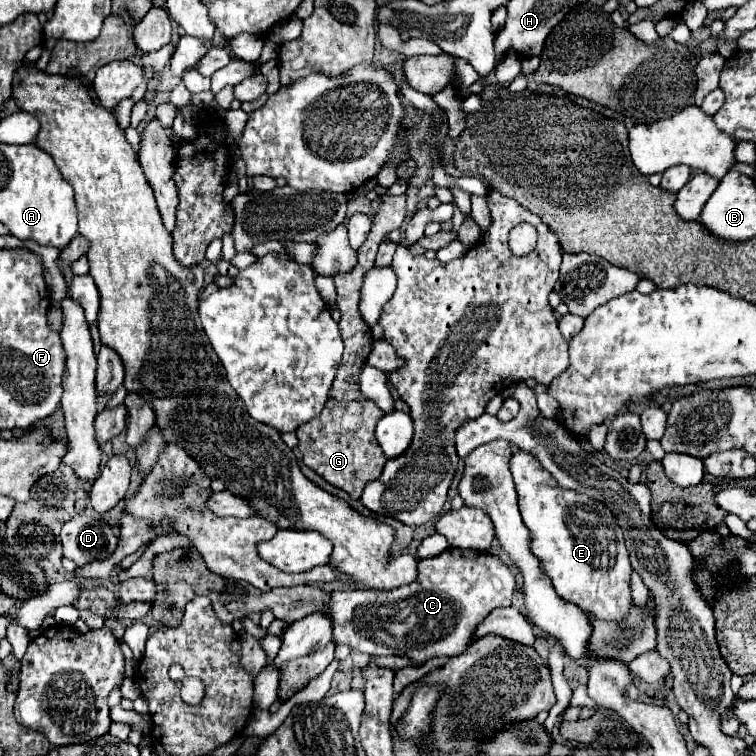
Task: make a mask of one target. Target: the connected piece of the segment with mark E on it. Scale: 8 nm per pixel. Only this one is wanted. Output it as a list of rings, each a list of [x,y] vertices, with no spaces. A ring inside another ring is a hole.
[[[526,450],[512,454],[510,472],[516,484],[522,522],[530,530],[530,550],[540,558],[540,566],[552,580],[556,594],[602,620],[622,620],[632,606],[632,566],[618,520],[608,506],[558,486],[538,458]]]

